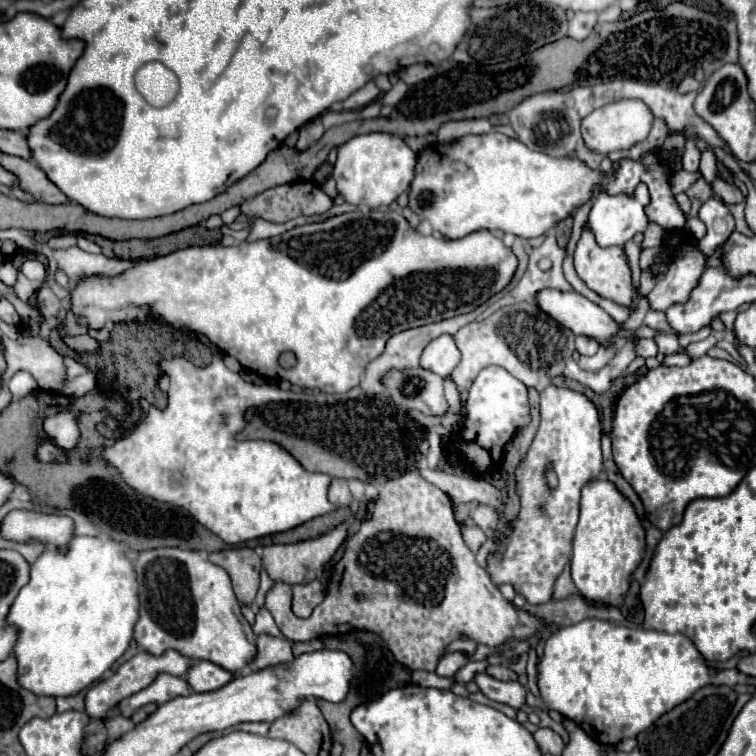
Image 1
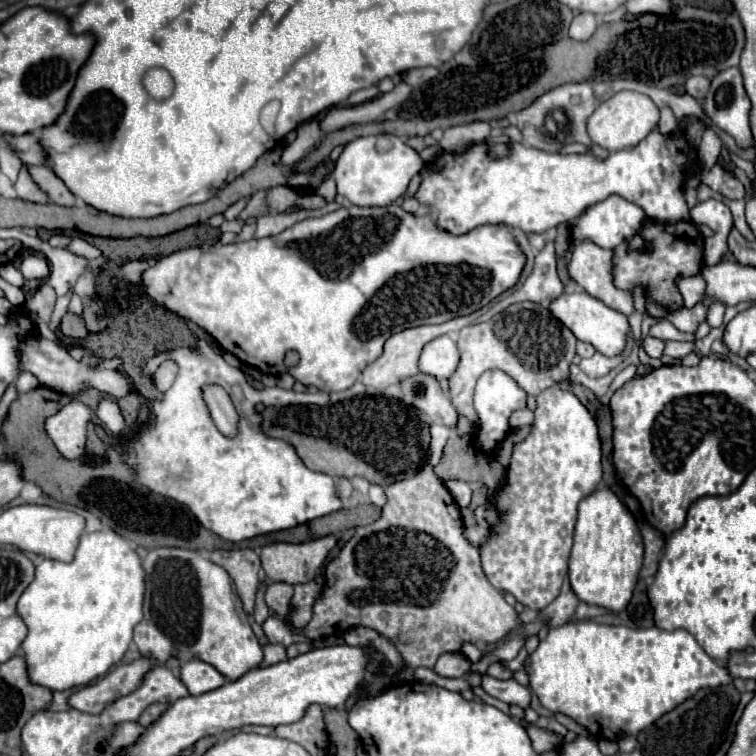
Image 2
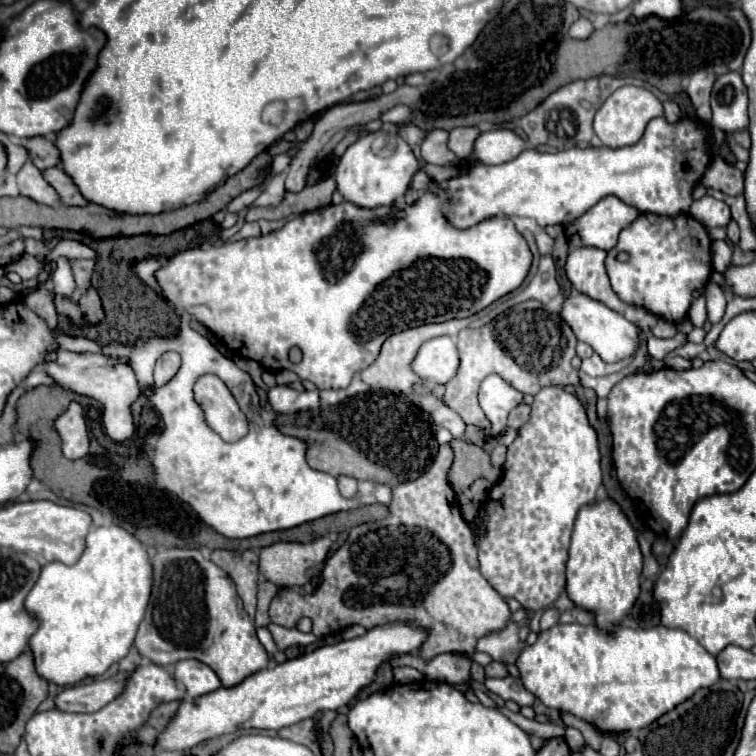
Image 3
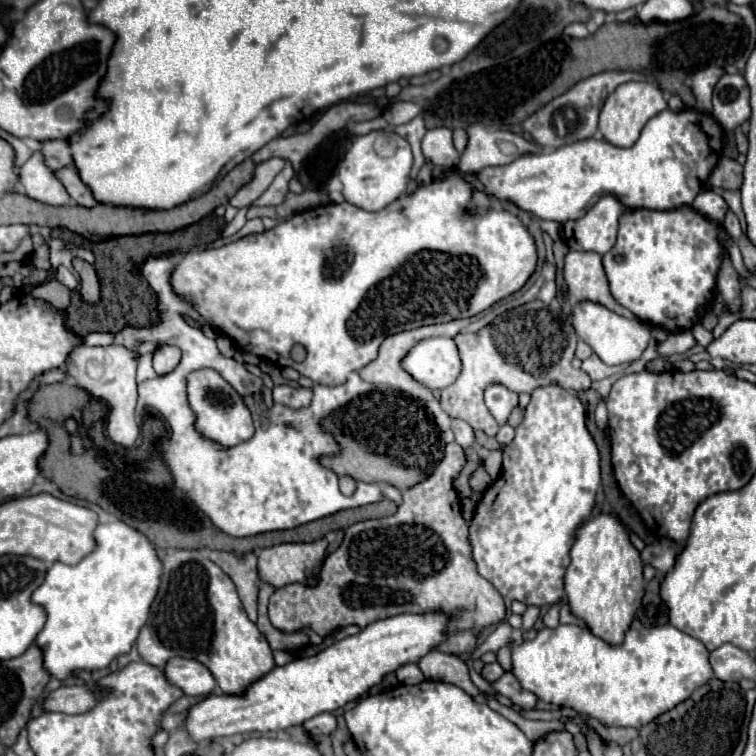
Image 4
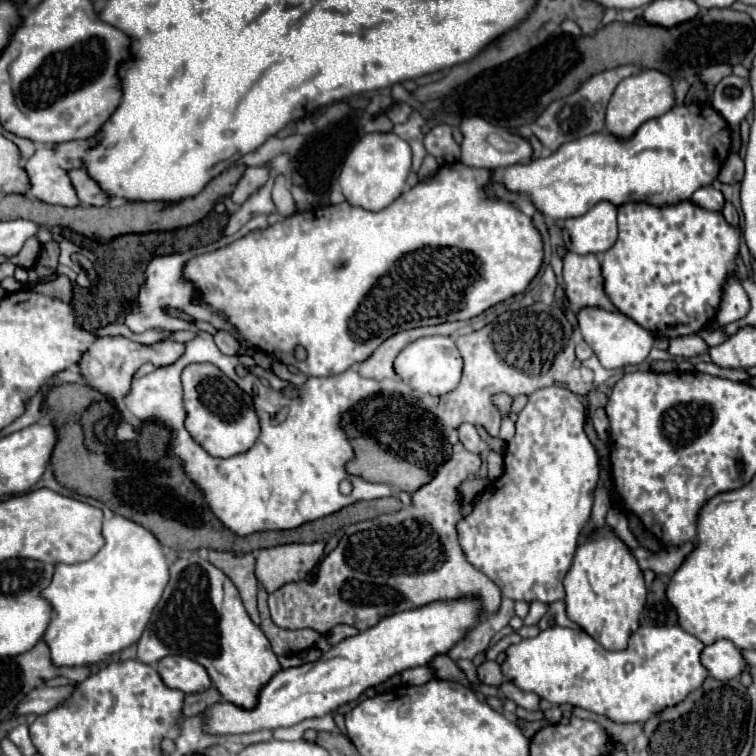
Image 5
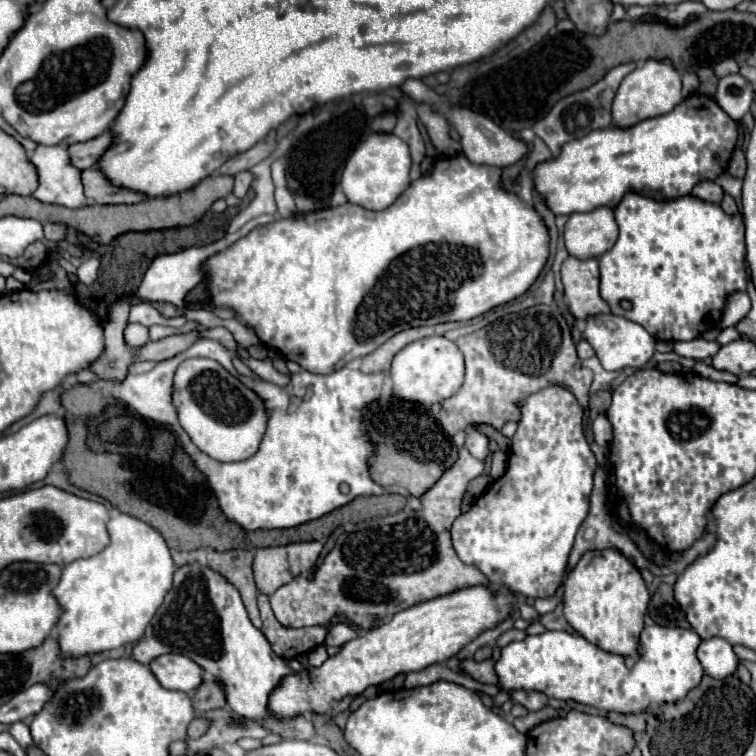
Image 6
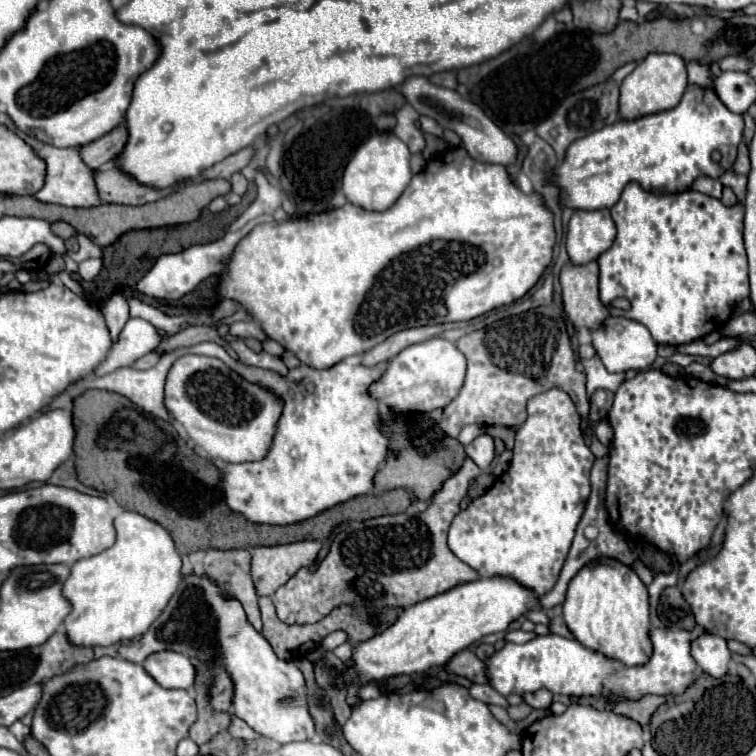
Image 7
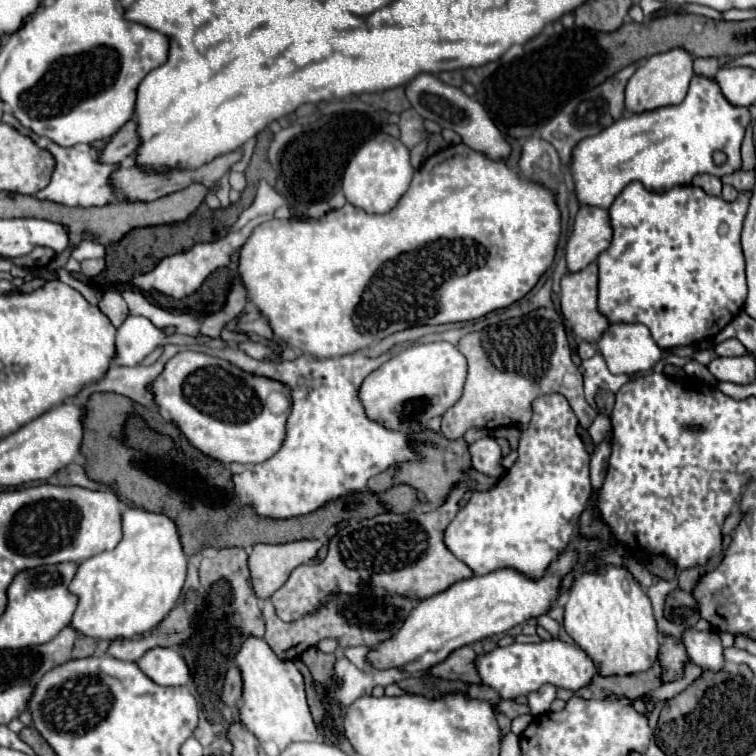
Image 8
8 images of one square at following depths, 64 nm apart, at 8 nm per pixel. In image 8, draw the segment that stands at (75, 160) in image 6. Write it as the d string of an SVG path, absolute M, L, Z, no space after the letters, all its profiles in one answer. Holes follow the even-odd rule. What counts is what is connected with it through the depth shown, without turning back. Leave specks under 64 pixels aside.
M128 120L108 142L104 148L100 148L100 160L104 164L120 164L128 156L134 154L138 148L138 136L136 136L136 122Z

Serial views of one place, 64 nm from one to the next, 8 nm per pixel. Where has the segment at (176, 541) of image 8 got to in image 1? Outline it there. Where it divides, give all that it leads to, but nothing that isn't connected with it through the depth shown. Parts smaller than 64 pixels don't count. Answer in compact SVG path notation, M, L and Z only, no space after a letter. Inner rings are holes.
M74 536L68 544L68 550L66 552L60 552L58 548L46 548L38 560L34 564L30 564L30 582L20 588L14 604L10 606L10 612L6 616L6 624L8 626L14 626L18 628L18 638L16 638L16 644L12 648L14 656L16 656L16 662L18 662L18 680L20 680L20 686L22 688L28 688L28 692L36 692L38 696L76 696L78 692L86 690L90 684L98 682L102 678L102 674L106 670L112 668L112 664L126 652L130 640L132 640L132 628L138 620L138 592L136 592L136 576L134 576L134 568L132 568L132 562L126 558L126 552L124 552L124 544L120 542L114 542L110 540L108 536Z

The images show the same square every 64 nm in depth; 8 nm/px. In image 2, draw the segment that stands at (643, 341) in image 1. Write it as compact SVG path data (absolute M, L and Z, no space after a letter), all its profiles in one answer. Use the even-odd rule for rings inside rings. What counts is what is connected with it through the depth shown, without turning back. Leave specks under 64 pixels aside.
M644 338L642 348L644 348L644 352L650 358L660 358L662 356L662 348L664 348L664 342L658 340L658 338Z

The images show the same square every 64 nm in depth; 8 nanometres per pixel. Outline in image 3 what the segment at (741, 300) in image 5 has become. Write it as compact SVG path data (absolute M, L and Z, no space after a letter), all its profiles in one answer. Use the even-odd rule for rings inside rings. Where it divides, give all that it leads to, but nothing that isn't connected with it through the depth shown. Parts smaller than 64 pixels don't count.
M714 240L710 248L712 248L712 268L718 272L726 270L730 266L732 248L724 240Z

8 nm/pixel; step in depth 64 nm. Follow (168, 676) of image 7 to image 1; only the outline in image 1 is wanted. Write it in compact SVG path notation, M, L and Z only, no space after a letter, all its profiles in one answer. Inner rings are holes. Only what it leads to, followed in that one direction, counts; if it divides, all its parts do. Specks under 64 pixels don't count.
M198 660L188 672L188 684L194 692L212 692L228 684L228 680L232 678L234 678L232 672L208 660Z

